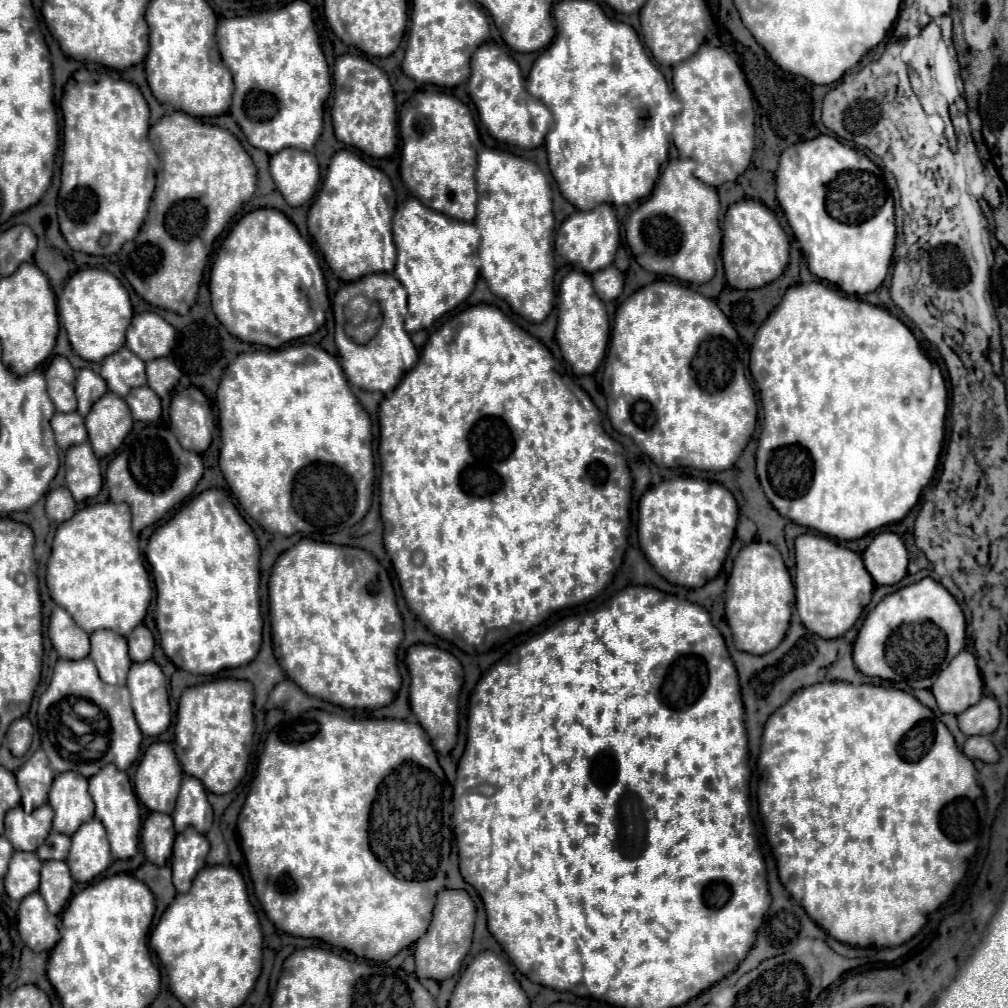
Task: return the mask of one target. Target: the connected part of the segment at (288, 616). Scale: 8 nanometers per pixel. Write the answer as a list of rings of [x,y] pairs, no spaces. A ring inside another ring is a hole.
[[[308,538],[300,539],[296,544],[282,552],[275,560],[272,574],[270,574],[270,582],[268,582],[268,592],[270,592],[270,618],[272,618],[272,642],[274,642],[274,654],[282,666],[282,670],[286,672],[286,676],[290,680],[294,680],[306,694],[322,698],[326,702],[332,702],[336,706],[342,708],[364,708],[364,710],[374,710],[374,708],[382,708],[388,706],[402,684],[400,672],[398,672],[398,646],[404,638],[404,628],[402,628],[402,616],[396,608],[396,598],[394,598],[394,588],[390,582],[390,576],[386,574],[386,570],[382,570],[380,562],[374,560],[370,556],[368,560],[368,552],[354,548],[354,546],[336,546],[336,544],[317,542]]]

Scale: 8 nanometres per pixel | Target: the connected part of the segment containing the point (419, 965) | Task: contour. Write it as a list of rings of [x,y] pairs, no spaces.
[[[442,890],[442,892],[438,892],[430,928],[414,944],[413,956],[418,978],[432,978],[436,982],[442,982],[446,978],[452,978],[460,970],[462,960],[468,954],[470,944],[472,944],[474,920],[476,920],[476,906],[466,890]]]

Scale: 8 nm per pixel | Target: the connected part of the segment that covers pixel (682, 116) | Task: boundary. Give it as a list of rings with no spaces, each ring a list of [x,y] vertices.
[[[702,44],[692,58],[674,66],[672,88],[668,86],[668,90],[676,100],[682,102],[682,112],[676,115],[670,132],[670,148],[666,162],[679,157],[694,160],[694,174],[710,186],[720,186],[724,182],[736,180],[748,168],[754,152],[754,100],[738,62],[726,50]]]

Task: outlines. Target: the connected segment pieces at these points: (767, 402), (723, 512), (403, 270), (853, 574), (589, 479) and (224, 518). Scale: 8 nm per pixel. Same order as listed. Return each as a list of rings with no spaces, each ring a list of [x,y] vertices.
[[[824,282],[796,284],[788,288],[782,302],[772,310],[772,314],[758,328],[754,344],[750,349],[750,373],[761,402],[760,444],[756,450],[756,474],[760,478],[762,490],[772,502],[772,506],[792,522],[800,526],[814,528],[822,534],[834,536],[838,540],[856,540],[870,534],[876,528],[900,522],[918,502],[922,488],[932,480],[942,442],[944,442],[944,418],[948,408],[948,392],[940,368],[930,362],[914,334],[904,326],[894,314],[857,297],[842,294],[838,288]]]
[[[696,478],[664,480],[650,488],[638,504],[638,540],[648,562],[672,584],[700,588],[716,578],[738,522],[734,496],[716,482]]]
[[[406,200],[392,220],[398,260],[394,278],[408,292],[408,312],[404,316],[406,332],[430,328],[440,316],[464,302],[478,280],[476,252],[480,244],[478,228],[470,222],[452,220],[440,212],[428,210],[420,200]]]
[[[802,534],[796,538],[796,610],[798,616],[802,620],[802,624],[822,636],[822,638],[840,638],[844,632],[848,632],[856,620],[860,618],[862,610],[866,604],[870,604],[872,600],[872,590],[874,590],[874,582],[872,576],[868,574],[868,570],[864,570],[864,560],[860,558],[860,554],[838,546],[836,542],[824,538],[824,536],[816,536],[816,534]]]
[[[476,304],[446,322],[426,342],[418,366],[414,366],[398,388],[380,404],[380,516],[384,524],[384,546],[398,574],[408,608],[426,628],[456,644],[468,654],[482,652],[494,644],[508,642],[516,634],[544,622],[552,612],[574,608],[600,594],[622,564],[630,525],[632,476],[624,448],[602,428],[597,407],[590,396],[566,373],[563,365],[538,338],[530,336],[496,306]]]
[[[210,488],[184,504],[174,518],[162,524],[148,542],[146,558],[156,584],[156,628],[166,656],[190,674],[216,674],[226,668],[240,668],[252,662],[262,644],[260,616],[260,548],[248,522],[240,516],[230,496]]]

